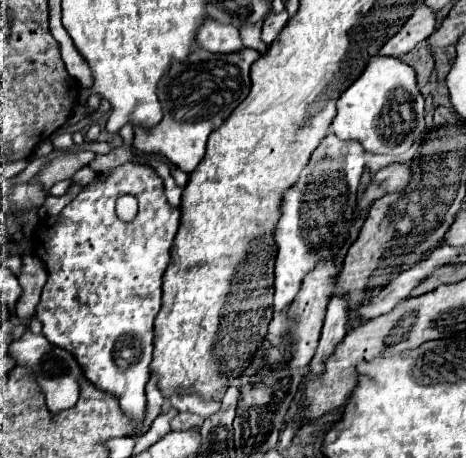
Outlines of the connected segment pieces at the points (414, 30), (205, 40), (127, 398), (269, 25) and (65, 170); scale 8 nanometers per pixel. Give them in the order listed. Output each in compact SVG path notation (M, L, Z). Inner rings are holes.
M420 3L412 17L402 25L378 52L379 55L400 57L414 49L420 41L424 41L436 29L436 11L432 11L426 3Z
M210 17L202 25L202 31L198 31L198 45L212 53L232 53L244 49L240 31L236 27L222 25Z
M124 163L108 173L104 183L92 181L72 203L68 203L58 215L42 219L34 229L32 245L34 255L46 265L48 281L42 289L40 303L36 307L36 317L42 321L44 337L70 351L90 383L100 391L116 395L122 413L132 421L132 439L138 439L146 433L146 393L144 387L150 379L150 361L152 361L152 325L160 311L162 299L162 275L170 263L170 247L180 227L180 211L170 207L164 195L162 179L152 167L138 163ZM120 195L134 195L138 199L138 215L132 223L124 223L114 213L114 203ZM124 359L130 363L126 369L120 369L116 363Z
M286 9L280 11L280 13L276 13L276 15L268 15L266 21L264 21L264 27L262 27L262 41L264 43L272 43L278 37L278 33L286 27L288 19L290 17L288 17Z
M80 151L76 155L60 155L54 157L34 179L40 179L46 189L50 189L54 183L72 177L80 167L88 165L96 155L92 151Z

